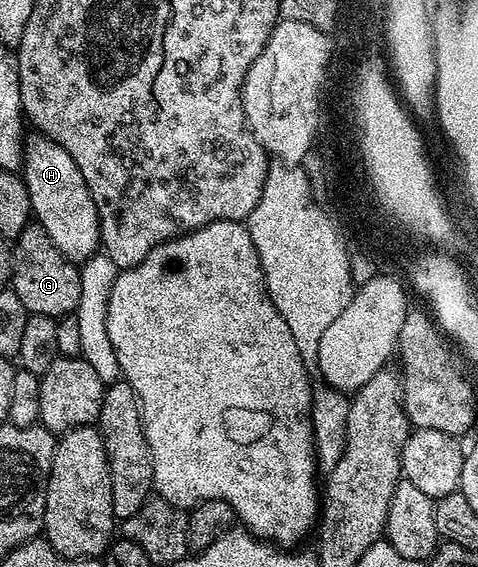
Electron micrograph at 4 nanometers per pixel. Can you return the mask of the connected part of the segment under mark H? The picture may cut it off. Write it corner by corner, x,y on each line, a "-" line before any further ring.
46,133
32,134
23,142
21,176
29,191
34,220
42,225
49,239
57,243
57,251
61,251
65,259
76,263
87,261
100,252
101,242
97,203
93,203
85,175
81,175
81,167
73,163
73,155
69,155
61,143
53,143

